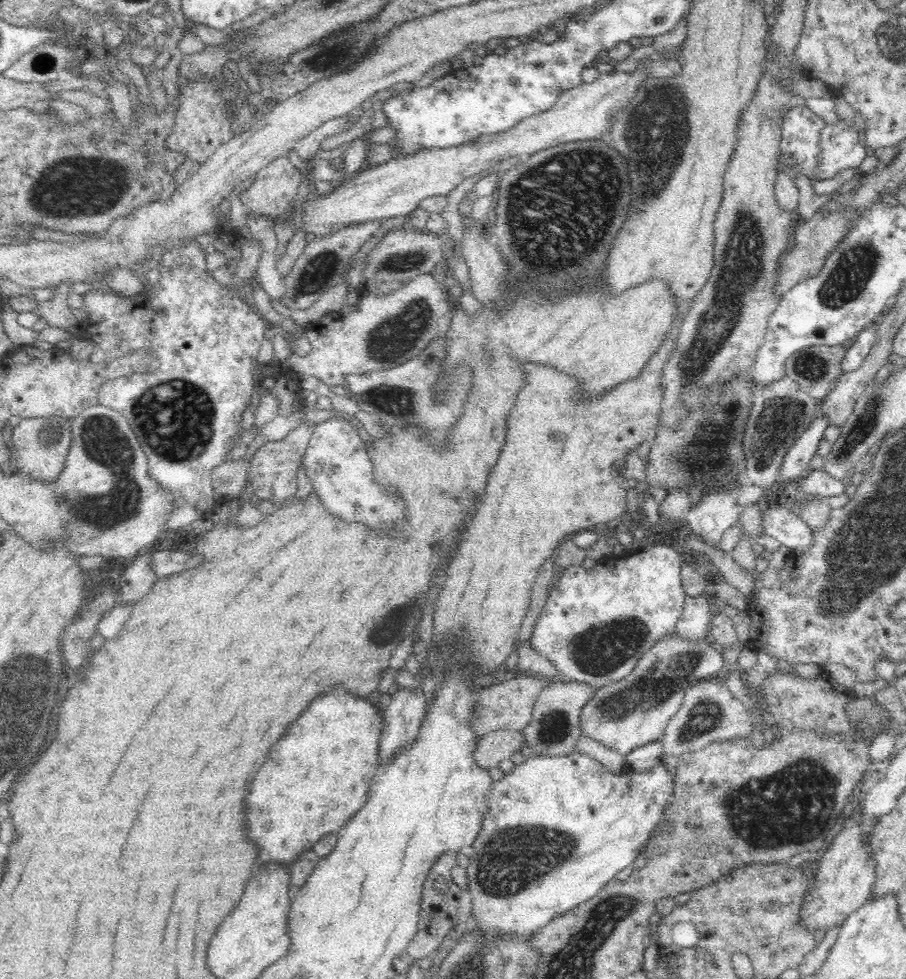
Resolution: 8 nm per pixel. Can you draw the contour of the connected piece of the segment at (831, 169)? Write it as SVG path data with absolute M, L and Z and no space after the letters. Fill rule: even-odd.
M826 124L820 134L820 165L814 177L816 180L832 178L838 172L860 168L866 159L867 145L860 142L860 134L849 125Z

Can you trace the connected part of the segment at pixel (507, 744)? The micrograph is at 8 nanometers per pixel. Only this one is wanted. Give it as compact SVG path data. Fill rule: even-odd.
M508 729L488 732L480 738L474 759L484 769L496 768L502 760L512 758L518 751L526 753L524 733Z

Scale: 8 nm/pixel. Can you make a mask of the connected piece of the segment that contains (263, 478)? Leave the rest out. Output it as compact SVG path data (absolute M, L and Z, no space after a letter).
M308 419L292 430L283 440L266 442L255 452L251 458L251 464L248 467L247 480L252 485L255 499L268 500L277 506L280 506L292 496L295 498L298 490L298 466L301 458L308 448L312 434L315 432L315 424Z

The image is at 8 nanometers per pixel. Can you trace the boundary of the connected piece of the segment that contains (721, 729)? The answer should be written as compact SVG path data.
M723 675L702 678L686 689L679 711L670 718L662 738L663 756L680 756L684 752L704 750L708 744L719 740L748 738L754 721L745 705L736 699L724 684Z

